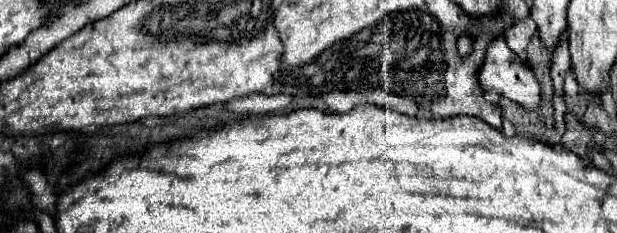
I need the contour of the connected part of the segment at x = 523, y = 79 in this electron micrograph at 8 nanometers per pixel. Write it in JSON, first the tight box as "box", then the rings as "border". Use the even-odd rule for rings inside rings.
{"box":[477,35,541,109],"border":[[[501,35],[495,37],[495,39],[489,43],[489,47],[487,47],[487,51],[485,51],[485,59],[483,59],[481,67],[479,67],[479,75],[477,75],[479,85],[481,85],[485,91],[495,89],[499,95],[503,95],[503,97],[507,97],[507,99],[511,99],[511,101],[523,105],[525,109],[535,109],[535,107],[539,105],[539,101],[541,101],[539,83],[537,83],[537,79],[535,79],[535,73],[531,71],[531,67],[529,67],[527,63],[517,61],[517,59],[519,59],[519,57],[507,47],[505,39],[503,39]]]}

